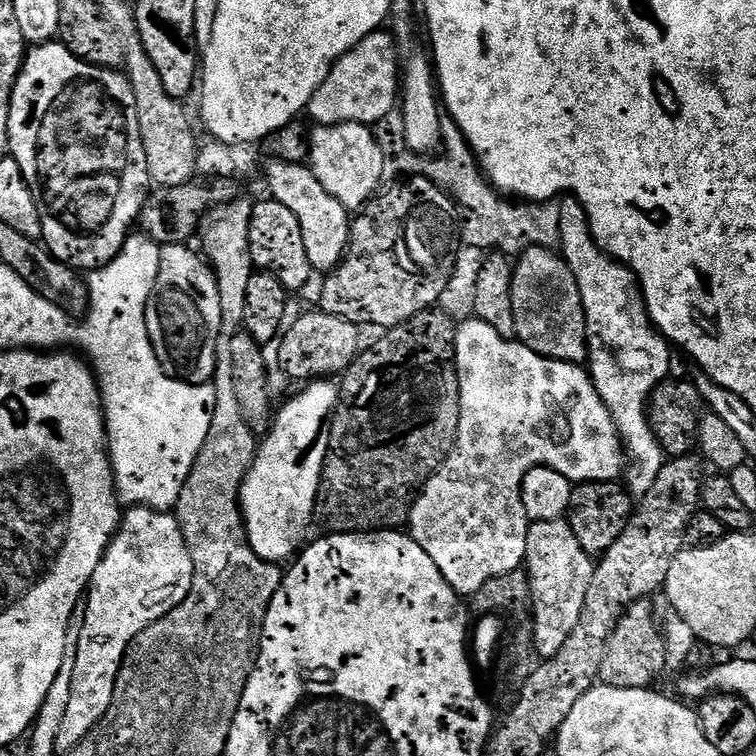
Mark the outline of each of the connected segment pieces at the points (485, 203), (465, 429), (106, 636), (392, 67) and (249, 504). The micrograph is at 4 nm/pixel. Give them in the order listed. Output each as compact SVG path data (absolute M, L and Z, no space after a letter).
M451 122L445 123L442 128L442 152L445 152L441 160L436 161L430 168L431 173L428 174L429 179L433 183L436 183L440 187L444 188L450 196L456 201L460 209L461 214L461 243L467 248L474 248L476 250L482 250L481 252L499 252L501 255L507 255L509 257L517 257L528 248L550 248L557 249L561 240L561 208L557 201L529 201L529 202L517 202L508 198L503 198L503 195L496 191L494 187L489 183L486 175L481 171L476 157L472 154L472 147L466 142L466 138L458 130L458 126Z
M469 318L465 324L461 323L456 329L456 369L460 383L458 438L454 450L445 458L444 465L428 479L427 486L422 489L415 506L412 507L410 535L412 539L418 542L418 546L422 546L422 550L426 550L426 554L430 554L430 562L434 562L434 566L438 566L442 578L446 578L449 586L460 593L461 597L470 598L478 590L482 590L482 586L486 586L486 582L490 582L490 578L510 574L523 565L526 554L526 534L530 521L526 514L526 506L522 506L522 482L530 470L553 468L558 470L558 474L562 474L567 480L573 482L615 481L619 477L616 475L619 472L621 475L625 471L626 453L616 429L616 423L612 415L606 410L591 375L583 367L546 358L542 354L530 350L517 339L498 334L498 330L494 330L494 326L486 326L486 322Z
M132 506L123 513L120 529L104 551L98 570L94 570L92 581L88 584L84 610L84 629L82 638L78 638L78 658L74 662L74 682L70 706L60 723L56 739L57 753L66 754L89 739L98 725L113 711L114 701L118 695L120 669L124 667L124 656L128 647L154 622L158 622L170 610L184 601L192 589L194 562L192 551L184 537L184 530L179 520L171 511L159 512L156 508Z
M377 30L371 32L366 38L362 38L362 42L358 42L358 46L354 46L346 54L342 54L342 58L336 60L336 65L326 74L326 82L322 82L322 86L310 98L306 109L307 115L312 115L316 119L317 125L321 124L367 124L376 126L380 120L386 118L388 114L395 109L398 104L398 89L400 86L400 55L396 53L396 42L392 39L392 33L388 30Z
M321 378L309 383L305 388L308 389L298 393L281 412L279 409L275 413L272 426L259 441L254 462L240 488L240 510L244 513L248 541L254 554L258 554L258 558L267 560L269 564L291 561L305 543L304 535L308 532L308 523L314 520L320 475L328 453L330 421L336 412L336 405L340 403L339 387L331 379Z

